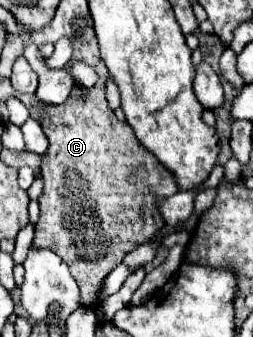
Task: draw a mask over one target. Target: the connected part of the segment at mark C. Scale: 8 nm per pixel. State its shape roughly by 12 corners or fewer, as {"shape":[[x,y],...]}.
{"shape":[[49,105],[31,249],[93,309],[179,191],[107,105]]}

